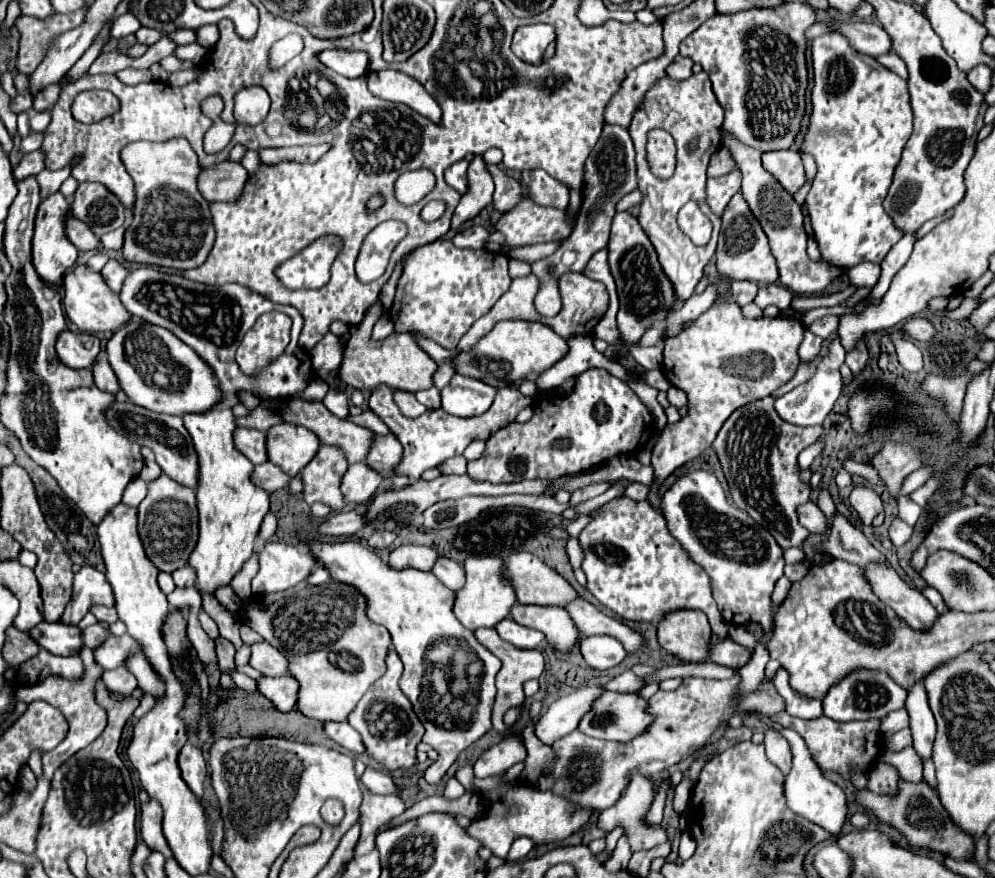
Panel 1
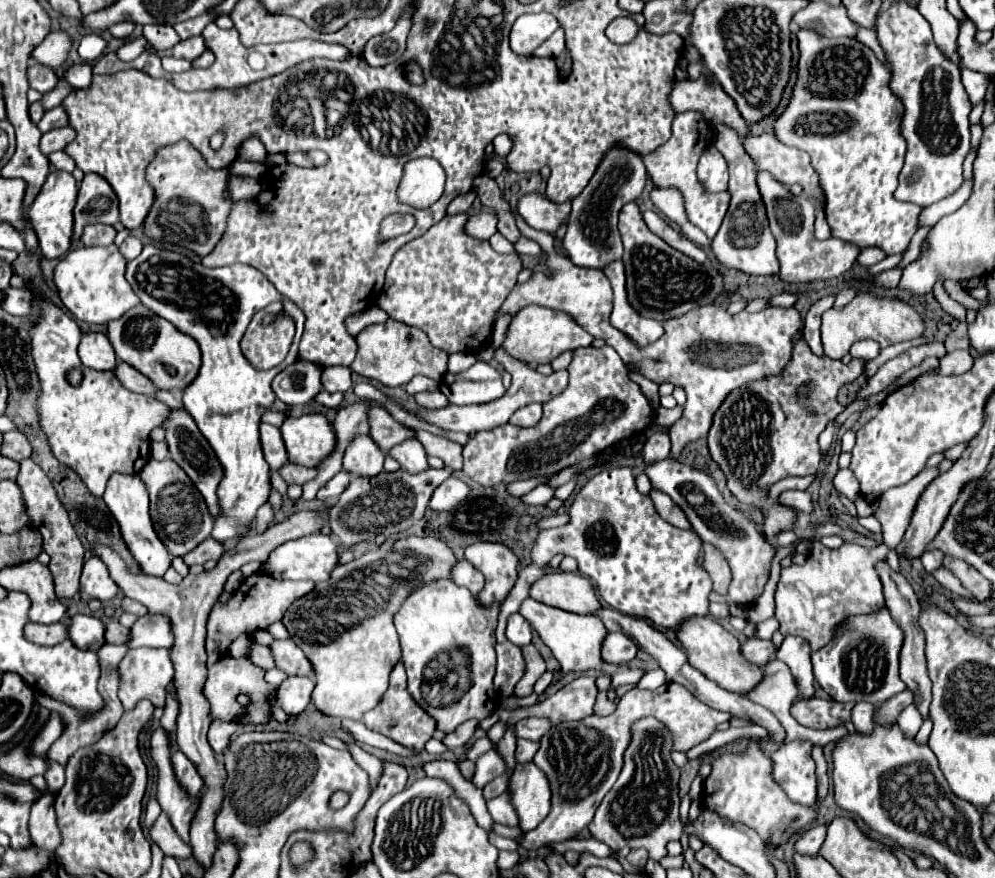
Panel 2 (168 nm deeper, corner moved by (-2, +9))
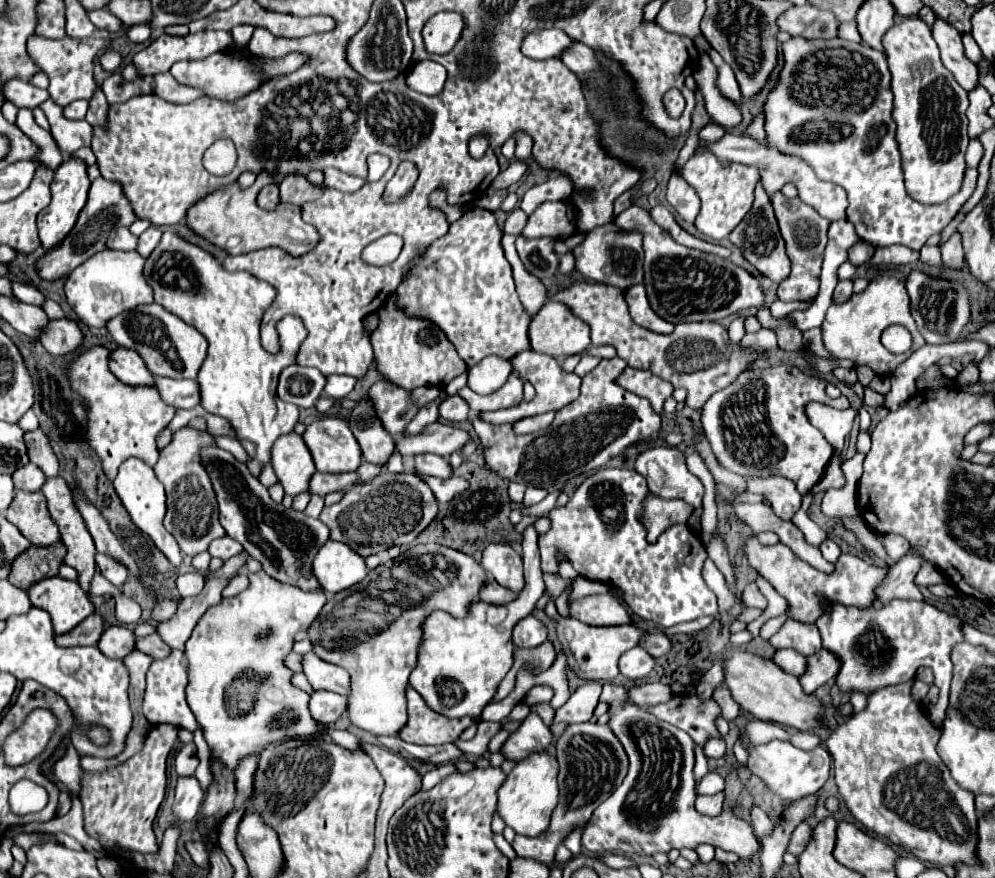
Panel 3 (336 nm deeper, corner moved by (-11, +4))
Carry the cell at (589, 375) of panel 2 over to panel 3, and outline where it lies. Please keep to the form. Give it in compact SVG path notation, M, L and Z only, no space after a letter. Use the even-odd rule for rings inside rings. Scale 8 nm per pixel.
M618 356L612 360L602 360L590 374L582 378L580 396L558 410L550 428L534 434L518 436L512 432L510 424L494 426L474 416L470 422L480 442L486 446L486 466L510 482L548 490L578 474L606 466L630 444L656 434L660 430L660 416L652 410L650 402L614 382L624 368L626 362Z

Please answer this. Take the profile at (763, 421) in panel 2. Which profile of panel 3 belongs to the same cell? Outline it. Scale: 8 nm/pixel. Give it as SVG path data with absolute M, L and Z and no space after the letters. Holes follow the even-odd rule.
M776 366L776 368L748 368L724 390L716 392L706 406L700 410L700 422L706 438L712 444L712 450L718 458L718 462L740 476L770 476L770 474L782 474L790 478L796 484L797 490L804 495L817 484L828 460L832 458L834 450L824 438L824 434L814 428L806 416L806 404L808 402L820 402L832 408L848 408L850 402L842 396L836 400L830 400L826 396L826 380L818 378L816 374L804 372L800 368L792 366Z

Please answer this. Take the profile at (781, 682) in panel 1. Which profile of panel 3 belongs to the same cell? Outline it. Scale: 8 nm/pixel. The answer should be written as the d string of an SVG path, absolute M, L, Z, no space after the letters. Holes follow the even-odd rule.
M788 620L768 642L774 650L794 648L804 656L810 656L822 648L822 638L816 624L802 624L798 620Z

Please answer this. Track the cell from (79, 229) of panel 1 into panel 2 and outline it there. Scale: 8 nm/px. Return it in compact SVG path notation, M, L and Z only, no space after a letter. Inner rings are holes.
M87 225L81 235L81 243L87 247L93 245L111 245L115 239L115 229L109 225Z

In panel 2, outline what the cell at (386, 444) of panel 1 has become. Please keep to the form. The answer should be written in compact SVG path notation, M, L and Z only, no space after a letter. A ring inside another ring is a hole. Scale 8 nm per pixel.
M409 439L409 441L403 441L401 445L395 445L387 455L397 459L401 469L409 473L421 473L423 469L427 469L425 449L417 439Z

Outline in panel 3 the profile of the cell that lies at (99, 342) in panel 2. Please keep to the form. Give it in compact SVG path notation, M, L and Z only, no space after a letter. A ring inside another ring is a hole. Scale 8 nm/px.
M118 348L110 354L110 370L128 386L154 386L154 374L146 368L140 354L128 348Z

